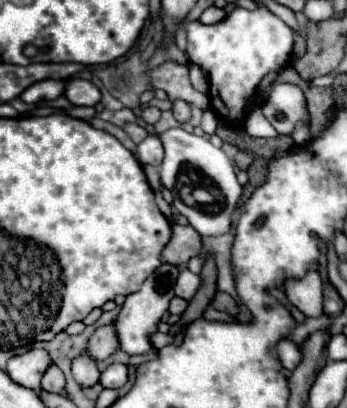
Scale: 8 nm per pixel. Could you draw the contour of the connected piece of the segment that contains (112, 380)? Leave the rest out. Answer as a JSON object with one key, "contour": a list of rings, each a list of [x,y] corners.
{"contour":[[[113,362],[109,364],[103,372],[101,372],[101,380],[103,388],[121,388],[127,382],[127,366],[121,362]]]}

